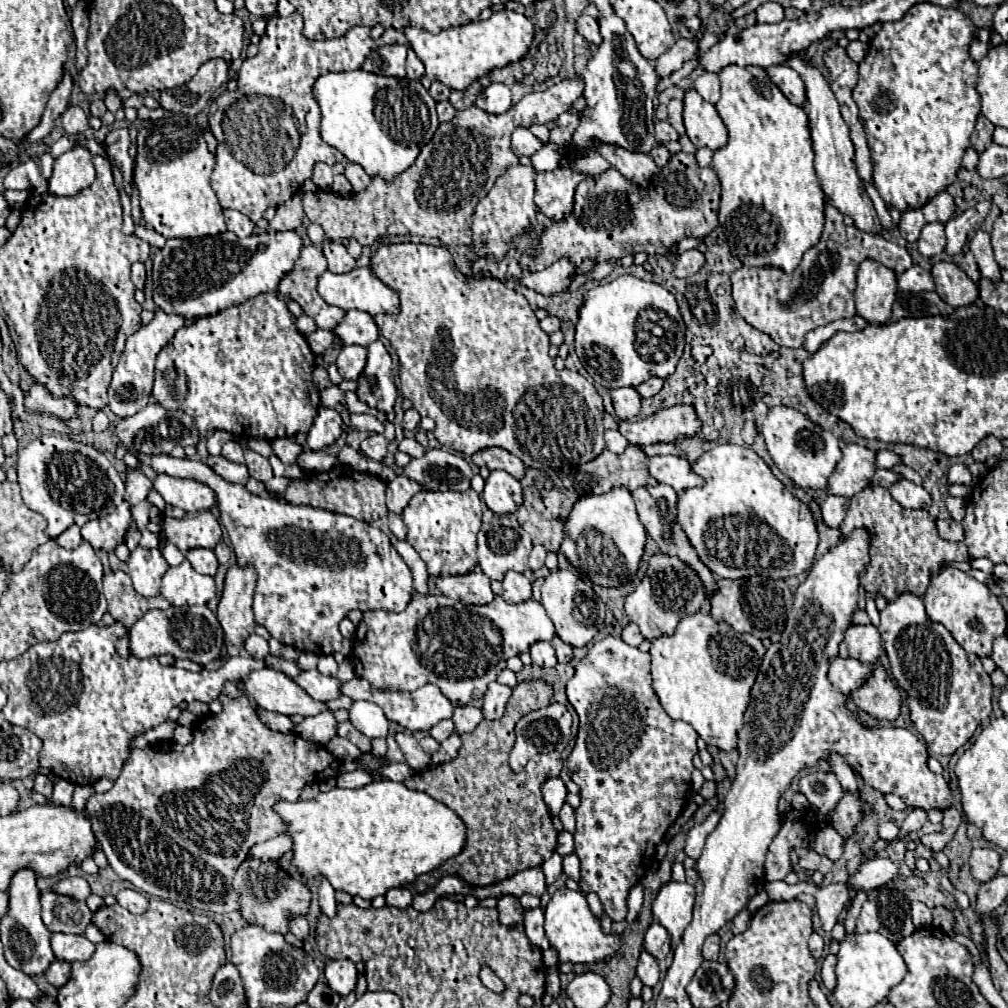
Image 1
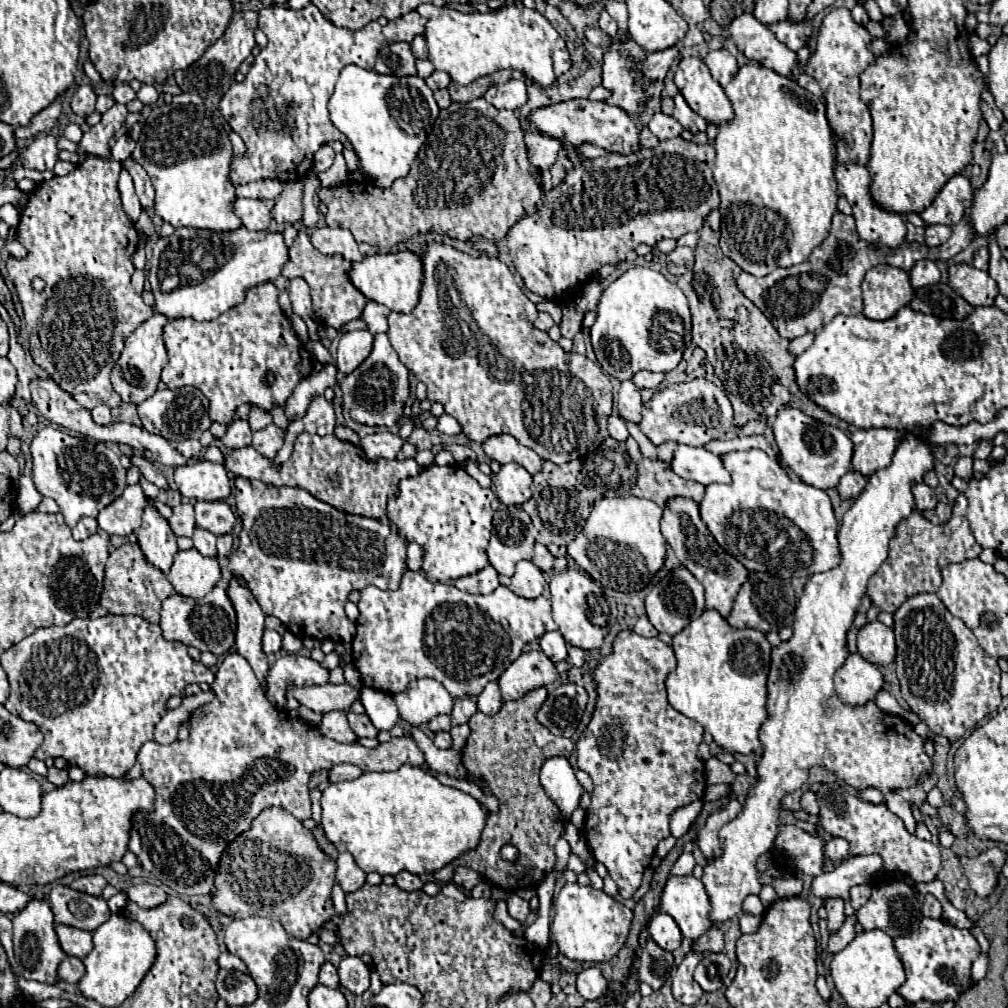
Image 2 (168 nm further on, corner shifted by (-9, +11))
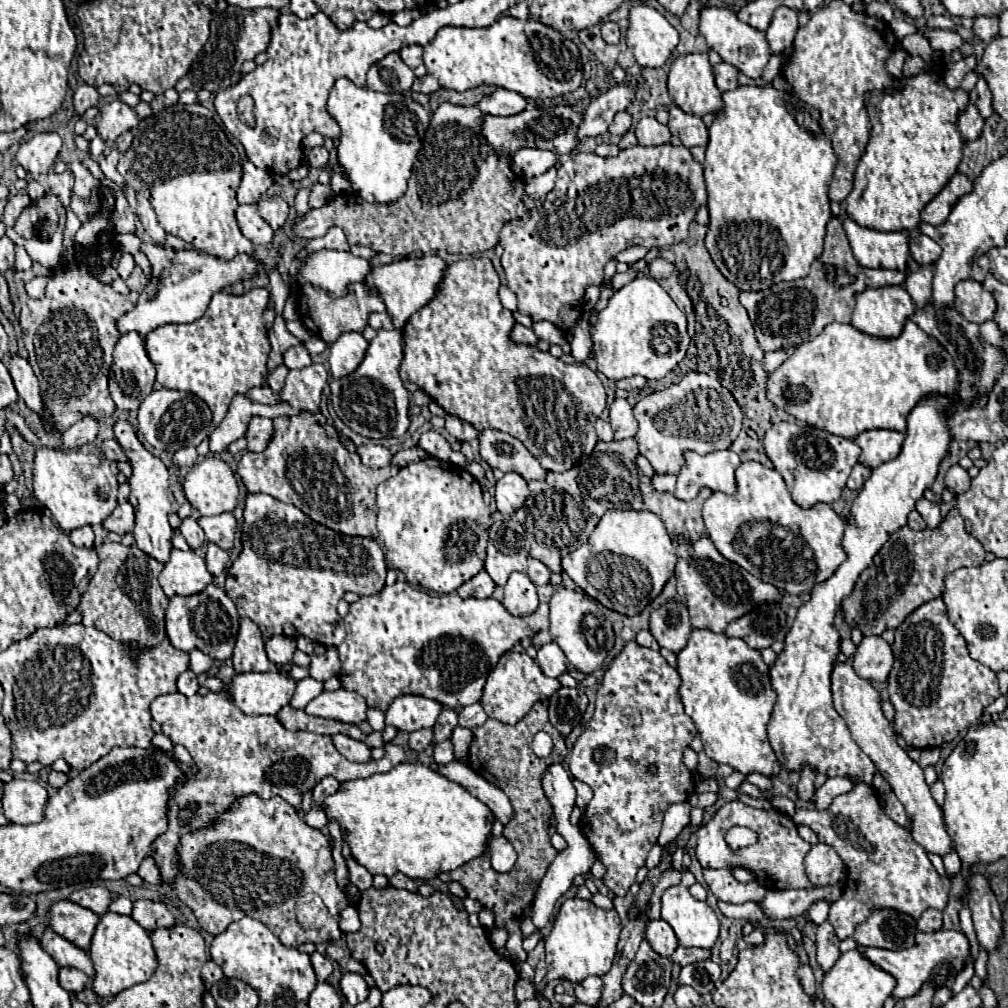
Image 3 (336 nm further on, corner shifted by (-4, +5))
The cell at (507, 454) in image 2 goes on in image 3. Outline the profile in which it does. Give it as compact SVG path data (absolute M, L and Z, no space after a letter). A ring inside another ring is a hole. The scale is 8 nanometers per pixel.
M483 430L479 432L481 456L491 468L499 468L501 472L517 472L527 482L543 480L547 470L529 454L529 450L511 434L499 430Z

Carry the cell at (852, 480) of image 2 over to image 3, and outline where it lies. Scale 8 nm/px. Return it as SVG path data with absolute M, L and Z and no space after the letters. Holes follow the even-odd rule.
M855 464L855 466L853 466L853 472L851 472L849 480L847 480L847 488L859 490L859 488L865 484L865 480L869 478L869 474L871 474L871 468L869 468L869 466L865 466L865 464Z

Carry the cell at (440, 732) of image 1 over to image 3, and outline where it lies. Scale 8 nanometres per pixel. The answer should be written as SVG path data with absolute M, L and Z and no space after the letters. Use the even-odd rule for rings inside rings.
M427 728L409 734L409 746L411 746L413 750L417 750L417 752L425 750L425 746L429 746L431 740L433 740L433 730L427 730Z

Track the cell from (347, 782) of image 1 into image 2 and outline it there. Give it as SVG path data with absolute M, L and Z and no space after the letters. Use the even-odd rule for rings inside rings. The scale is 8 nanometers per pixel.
M338 764L330 770L330 782L342 782L342 780L356 780L362 776L362 770L354 764Z

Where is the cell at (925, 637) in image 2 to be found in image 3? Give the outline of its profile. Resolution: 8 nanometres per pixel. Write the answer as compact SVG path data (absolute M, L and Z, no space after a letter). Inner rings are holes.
M941 600L913 610L895 630L895 666L889 674L889 700L895 708L893 728L907 746L925 750L951 742L999 698L997 674L973 660L959 630L949 622Z

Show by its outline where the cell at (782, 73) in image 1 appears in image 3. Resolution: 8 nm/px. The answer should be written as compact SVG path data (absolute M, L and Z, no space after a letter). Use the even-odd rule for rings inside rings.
M701 8L699 10L699 32L705 36L711 50L715 50L727 64L739 68L747 78L759 78L765 64L769 62L769 46L765 34L741 22L729 8Z

